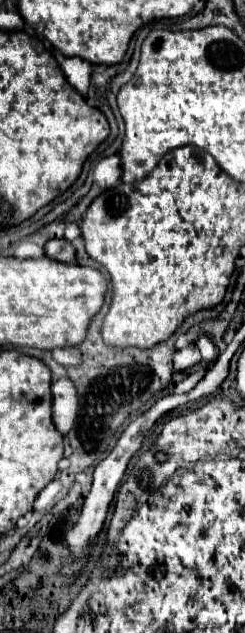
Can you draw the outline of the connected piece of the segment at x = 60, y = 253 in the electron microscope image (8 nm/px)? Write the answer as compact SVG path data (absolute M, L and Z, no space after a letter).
M51 239L45 245L45 257L61 263L75 263L75 249L67 239Z

